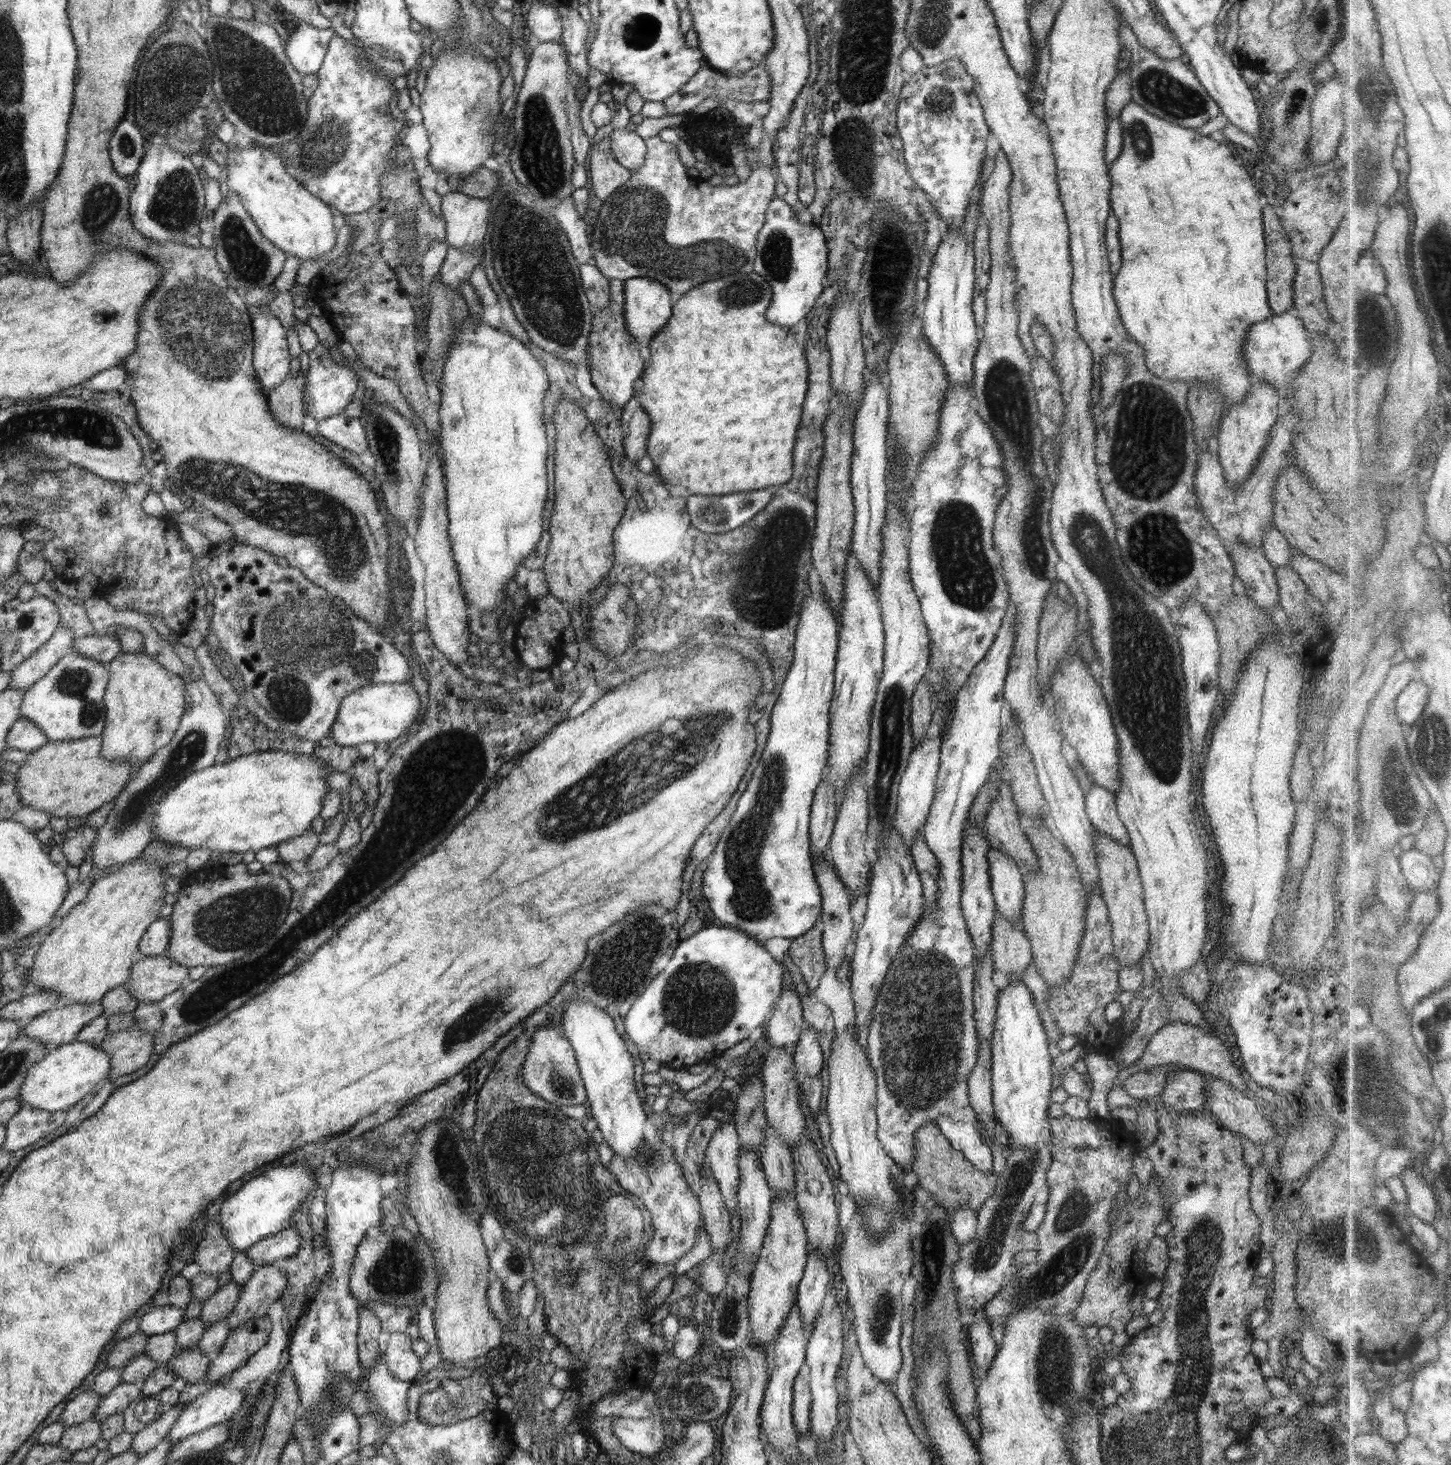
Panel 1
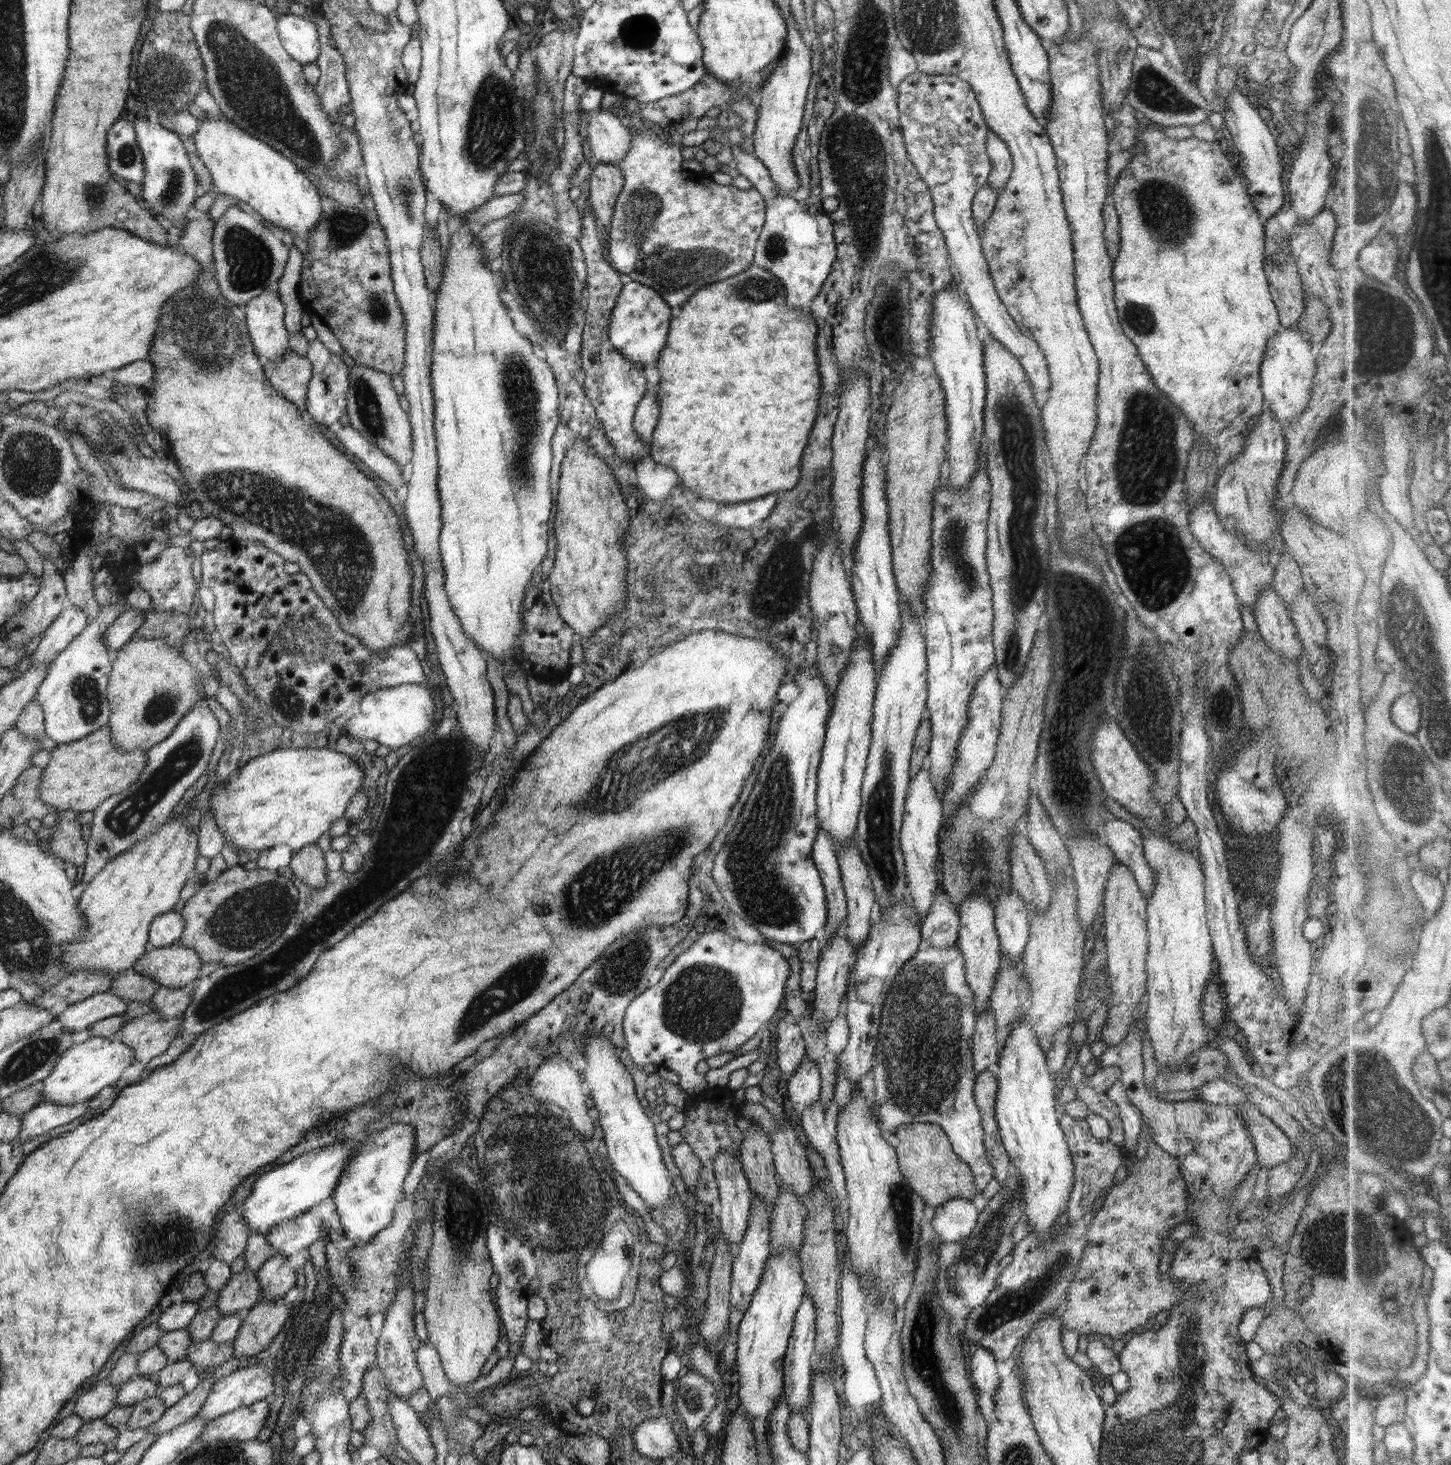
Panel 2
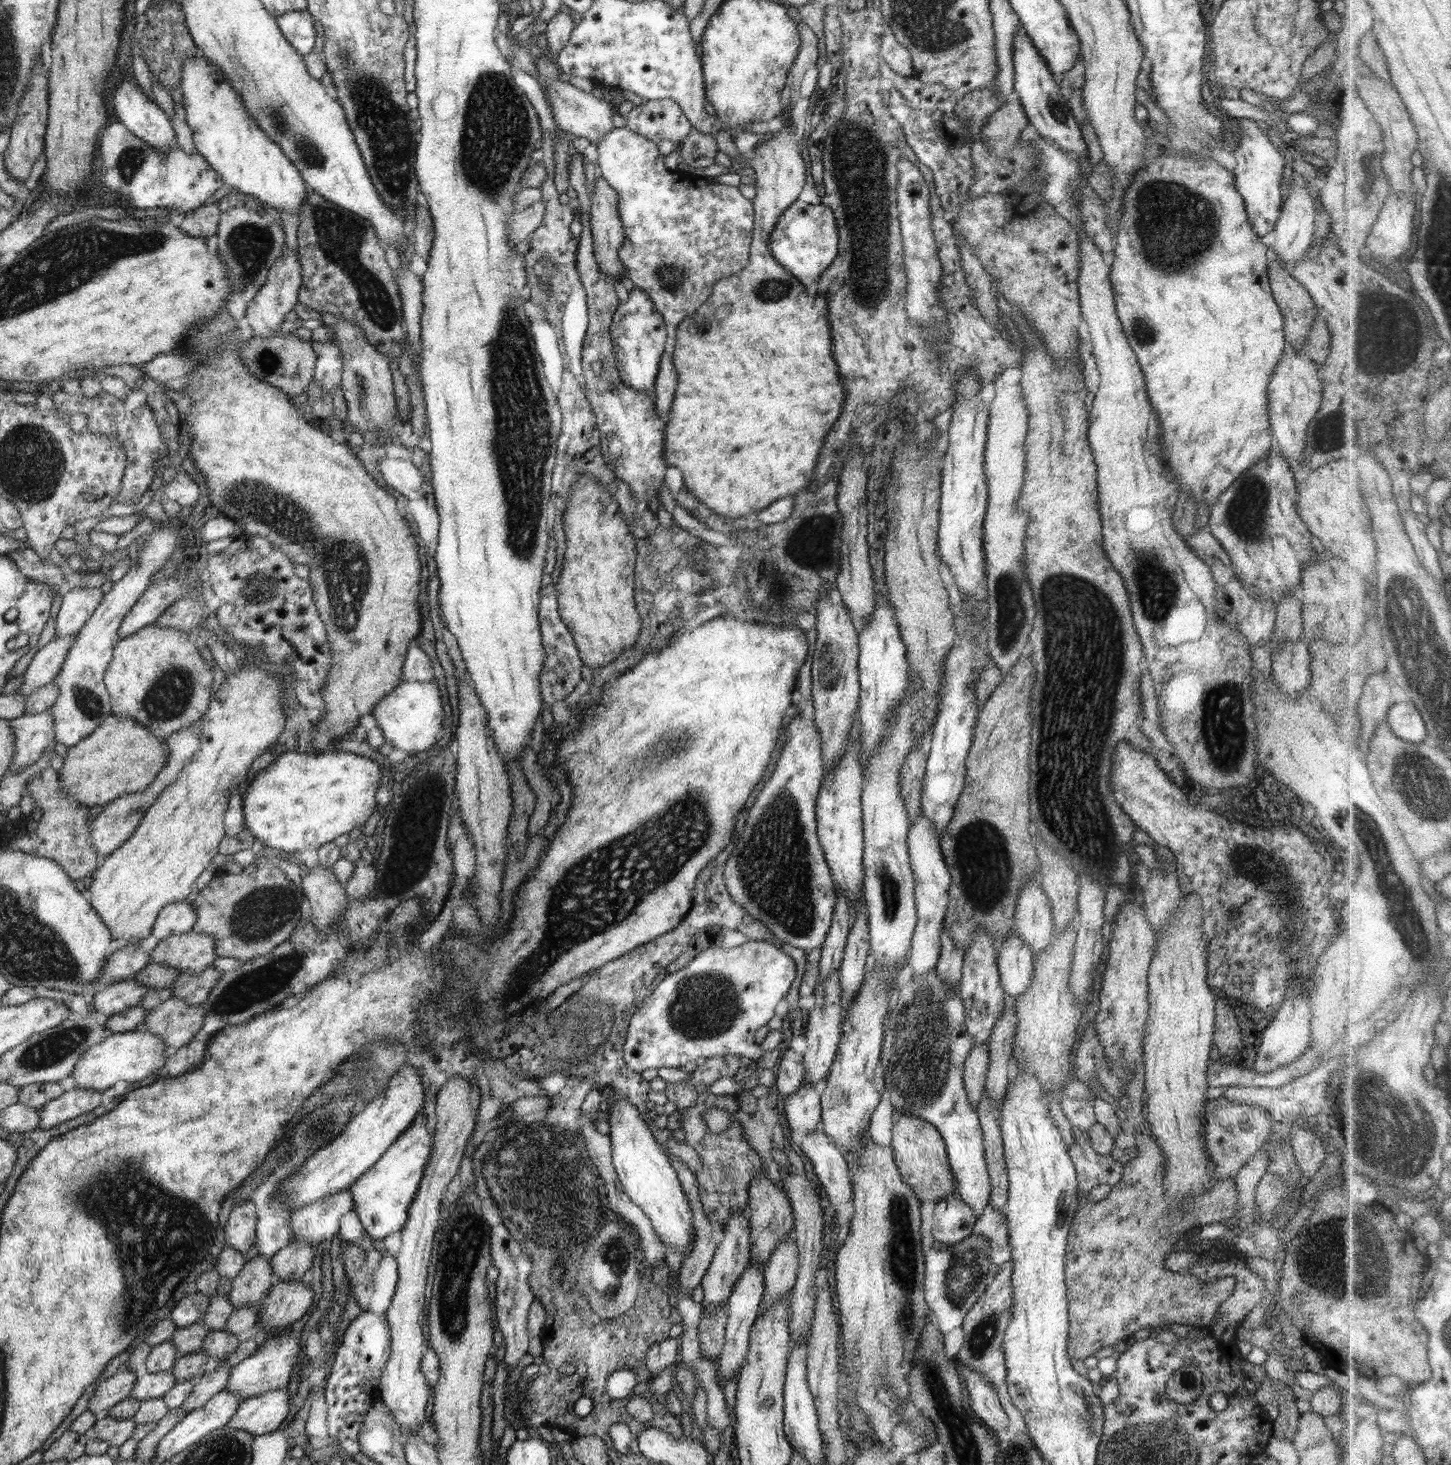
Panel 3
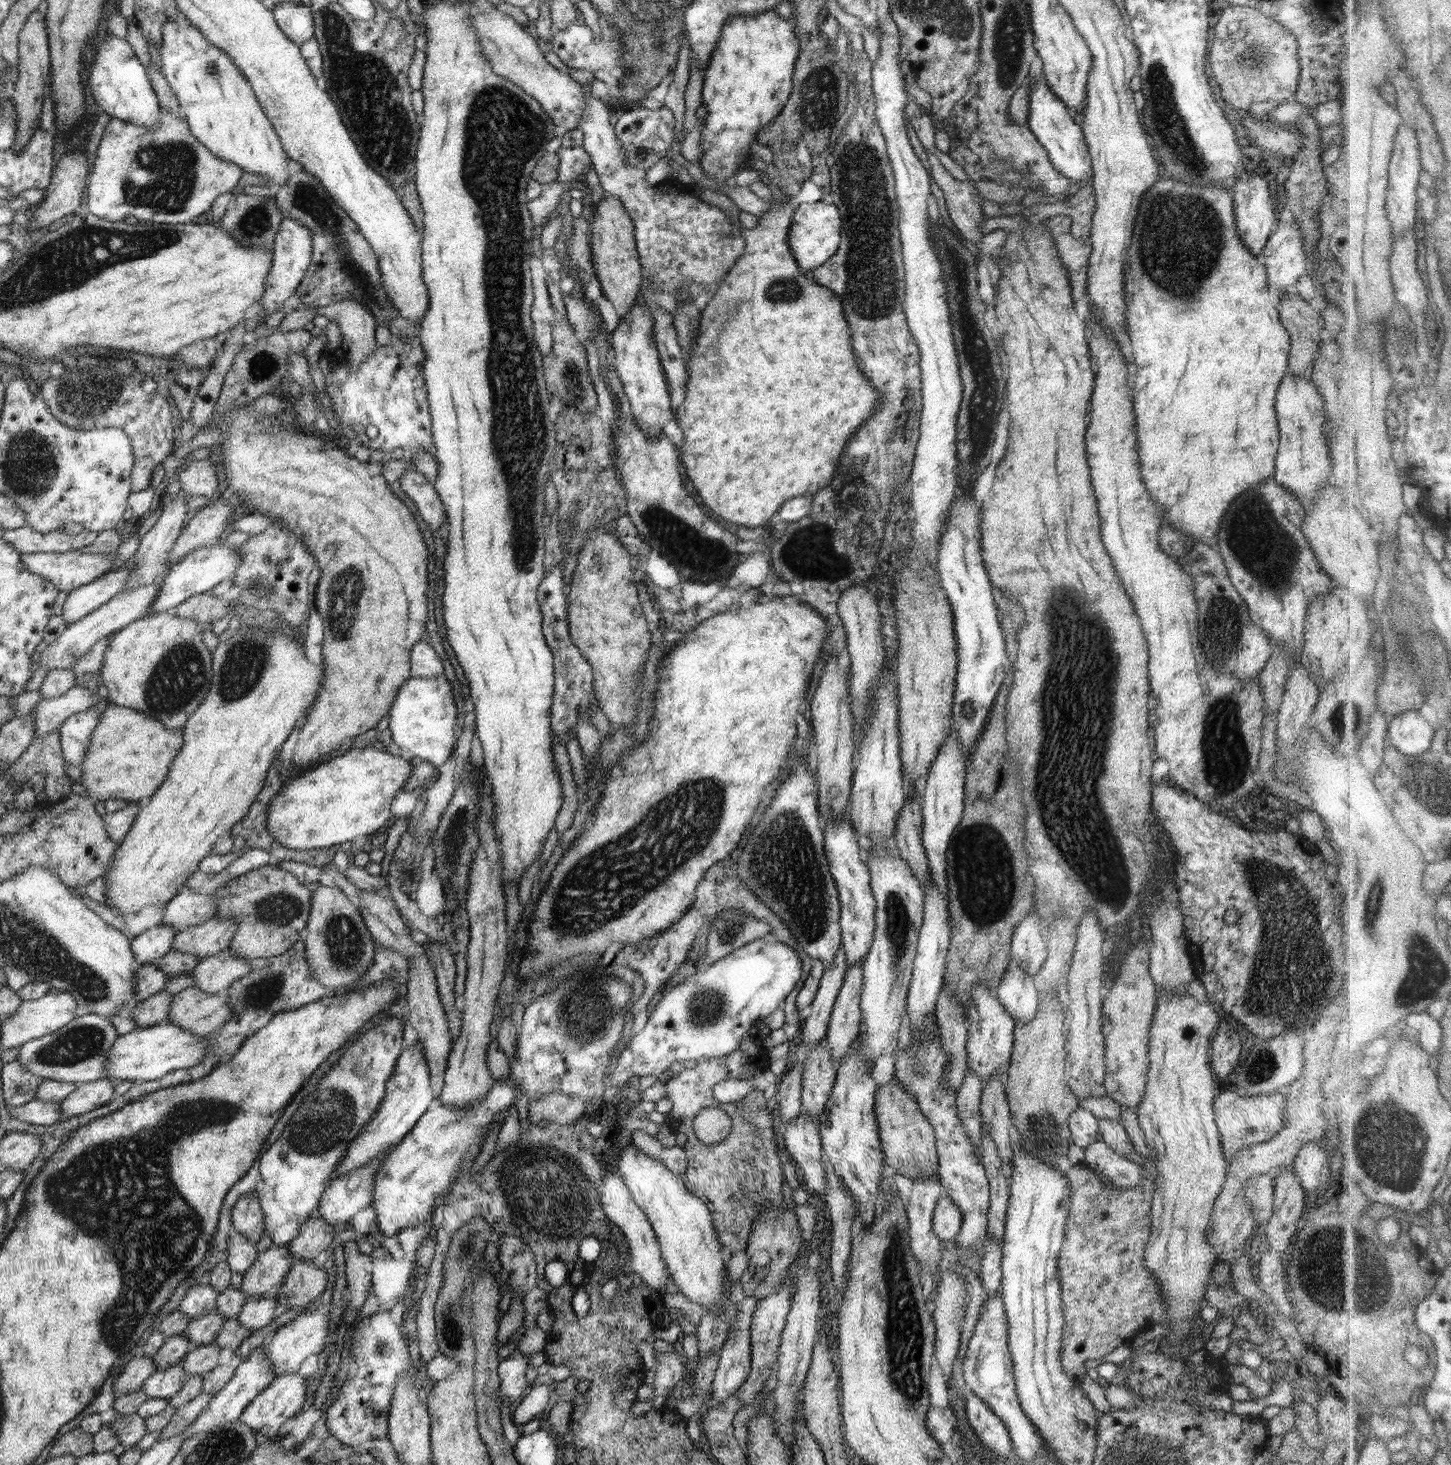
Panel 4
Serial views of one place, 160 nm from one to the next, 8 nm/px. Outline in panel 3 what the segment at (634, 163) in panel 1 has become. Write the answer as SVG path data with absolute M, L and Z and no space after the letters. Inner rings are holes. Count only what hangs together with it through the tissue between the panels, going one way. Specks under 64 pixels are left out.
M566 77L558 80L549 78L544 84L546 84L546 87L542 87L544 97L552 110L555 122L570 137L586 137L591 144L596 145L614 128L612 123L614 112L611 104L604 99L596 98L591 93L586 94L580 88L572 86Z

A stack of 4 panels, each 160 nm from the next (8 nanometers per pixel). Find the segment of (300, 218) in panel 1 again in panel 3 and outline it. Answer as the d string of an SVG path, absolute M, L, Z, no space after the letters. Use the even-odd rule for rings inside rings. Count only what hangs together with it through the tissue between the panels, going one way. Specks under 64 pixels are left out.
M197 54L185 61L180 90L182 90L184 110L186 111L185 120L193 132L195 151L217 170L224 185L231 186L238 193L254 196L258 201L268 204L270 208L275 208L279 213L285 210L290 214L298 215L301 206L307 200L308 184L301 171L297 169L297 165L285 154L285 151L245 111L242 95L238 95L238 92L234 91L234 87L230 86L229 78L226 78L221 70L209 62L205 56Z

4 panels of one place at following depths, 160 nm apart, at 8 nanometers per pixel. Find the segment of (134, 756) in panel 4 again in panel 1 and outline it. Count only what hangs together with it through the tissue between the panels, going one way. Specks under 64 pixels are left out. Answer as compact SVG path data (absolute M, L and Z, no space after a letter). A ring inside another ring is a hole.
M101 735L82 738L78 741L46 741L38 750L32 751L28 759L17 770L17 793L26 806L34 810L43 810L52 817L63 819L85 817L106 802L117 797L130 780L131 764L125 759L101 757Z

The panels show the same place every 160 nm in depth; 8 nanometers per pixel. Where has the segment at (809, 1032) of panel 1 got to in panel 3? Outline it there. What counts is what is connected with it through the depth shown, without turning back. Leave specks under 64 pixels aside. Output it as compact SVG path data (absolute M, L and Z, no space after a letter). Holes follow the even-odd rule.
M804 1083L785 1098L784 1114L792 1131L807 1133L821 1122L821 1095L812 1083Z

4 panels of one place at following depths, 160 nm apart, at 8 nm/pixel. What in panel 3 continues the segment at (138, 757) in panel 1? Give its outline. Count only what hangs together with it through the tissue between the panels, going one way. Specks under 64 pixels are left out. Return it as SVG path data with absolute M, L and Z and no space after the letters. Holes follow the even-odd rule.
M152 624L130 636L120 637L104 681L112 696L112 714L118 718L133 718L156 738L166 739L180 729L194 725L209 710L214 674L208 670L205 659L198 654L196 645L188 640L188 632Z

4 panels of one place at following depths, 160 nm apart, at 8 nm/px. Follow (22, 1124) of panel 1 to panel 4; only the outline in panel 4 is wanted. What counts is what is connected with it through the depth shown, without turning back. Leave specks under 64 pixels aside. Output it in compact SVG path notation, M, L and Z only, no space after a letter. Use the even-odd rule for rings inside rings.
M106 1077L78 1084L78 1088L60 1102L61 1120L96 1110L108 1104L114 1095L113 1082Z

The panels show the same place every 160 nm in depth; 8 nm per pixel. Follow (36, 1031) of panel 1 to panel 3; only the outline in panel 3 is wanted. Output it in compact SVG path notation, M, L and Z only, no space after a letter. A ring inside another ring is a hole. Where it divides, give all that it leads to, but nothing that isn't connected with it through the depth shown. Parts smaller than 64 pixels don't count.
M128 979L100 988L93 995L93 1001L90 1003L94 1006L93 1012L105 1020L112 1015L124 1012L127 1008L138 1005L140 999L148 992L150 992L148 987L138 985L136 981Z

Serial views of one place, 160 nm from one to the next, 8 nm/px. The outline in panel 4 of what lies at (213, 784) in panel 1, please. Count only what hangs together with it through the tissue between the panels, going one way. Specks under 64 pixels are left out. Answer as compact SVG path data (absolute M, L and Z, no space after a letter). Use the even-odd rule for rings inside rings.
M351 748L344 753L344 756L338 756L338 758L330 760L330 762L326 762L326 764L320 764L320 766L316 765L312 770L306 768L306 772L302 772L300 776L291 776L288 780L283 782L280 792L270 801L270 806L266 813L268 832L275 838L276 842L279 842L284 848L289 848L290 850L312 851L313 849L330 848L334 845L346 847L356 836L364 836L364 834L368 836L388 824L388 820L390 820L390 802L392 802L392 798L396 796L396 790L404 786L406 778L410 776L410 770L412 770L412 766L408 764L408 760L404 760L404 755L401 755L401 757L392 756L386 749L354 748L354 750L352 750Z

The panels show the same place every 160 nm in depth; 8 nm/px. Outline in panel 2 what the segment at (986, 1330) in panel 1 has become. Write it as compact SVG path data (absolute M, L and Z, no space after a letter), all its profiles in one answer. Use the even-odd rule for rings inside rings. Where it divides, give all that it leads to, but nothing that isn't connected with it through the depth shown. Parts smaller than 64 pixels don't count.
M976 1345L976 1350L971 1356L968 1367L976 1392L990 1392L992 1399L998 1390L1000 1380L998 1369L996 1369L996 1360L997 1358L993 1356L990 1350L982 1345Z

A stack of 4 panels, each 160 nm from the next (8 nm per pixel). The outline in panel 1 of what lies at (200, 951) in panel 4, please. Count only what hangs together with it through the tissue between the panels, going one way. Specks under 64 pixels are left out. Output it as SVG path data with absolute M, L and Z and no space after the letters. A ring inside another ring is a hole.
M145 957L134 963L127 982L138 1002L159 1002L179 989L189 969L167 957Z

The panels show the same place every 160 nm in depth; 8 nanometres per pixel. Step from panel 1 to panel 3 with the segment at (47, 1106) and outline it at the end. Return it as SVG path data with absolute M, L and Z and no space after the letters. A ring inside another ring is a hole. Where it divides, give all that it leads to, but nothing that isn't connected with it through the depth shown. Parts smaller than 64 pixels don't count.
M134 1030L128 1032L112 1033L102 1040L99 1045L92 1048L82 1056L75 1066L71 1077L77 1088L91 1088L92 1090L108 1090L118 1081L138 1082L149 1077L168 1060L166 1045L159 1036L149 1032Z

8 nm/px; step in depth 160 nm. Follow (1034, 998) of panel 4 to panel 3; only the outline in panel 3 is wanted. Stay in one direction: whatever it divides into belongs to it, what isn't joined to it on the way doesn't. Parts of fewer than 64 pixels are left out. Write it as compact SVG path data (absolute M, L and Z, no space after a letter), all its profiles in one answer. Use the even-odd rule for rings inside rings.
M1012 930L1004 938L1004 944L1000 944L998 952L997 965L1002 990L1014 998L1028 990L1034 974L1032 951L1022 943L1024 940L1020 940L1020 936Z

